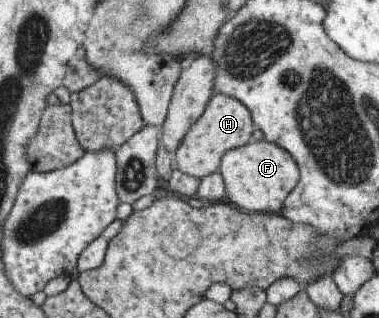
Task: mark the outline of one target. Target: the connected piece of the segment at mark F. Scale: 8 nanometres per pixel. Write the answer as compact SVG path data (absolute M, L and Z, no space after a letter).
M264 140L236 147L232 154L223 155L224 162L219 162L217 171L224 183L226 200L249 213L280 214L283 200L299 179L292 157L283 148Z

